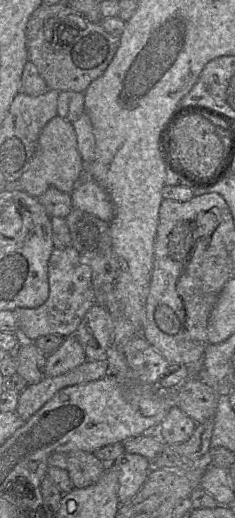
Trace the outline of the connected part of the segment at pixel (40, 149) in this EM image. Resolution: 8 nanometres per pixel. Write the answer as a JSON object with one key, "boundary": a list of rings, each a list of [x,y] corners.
{"boundary":[[[57,115],[41,131],[37,149],[28,169],[21,176],[19,184],[23,191],[36,198],[49,188],[71,193],[76,187],[82,169],[83,160],[78,151],[74,127],[71,122]]]}

